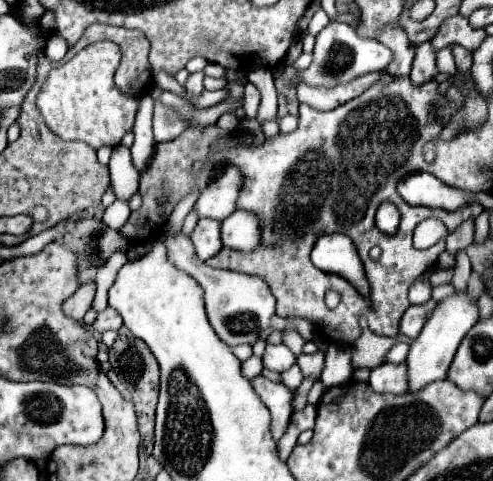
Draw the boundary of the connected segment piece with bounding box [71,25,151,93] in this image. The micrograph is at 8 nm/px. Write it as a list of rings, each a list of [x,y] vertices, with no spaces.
[[[93,25],[85,31],[85,37],[71,49],[77,53],[81,47],[93,41],[113,41],[121,49],[121,65],[117,69],[117,87],[121,91],[135,91],[143,93],[143,89],[151,81],[151,71],[147,67],[147,53],[149,41],[141,31],[129,31],[123,27],[111,25]]]

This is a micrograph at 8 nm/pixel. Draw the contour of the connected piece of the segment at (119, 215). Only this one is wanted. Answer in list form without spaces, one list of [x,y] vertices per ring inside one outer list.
[[[117,199],[115,203],[111,203],[111,205],[105,209],[103,223],[109,225],[111,229],[119,229],[119,227],[125,225],[125,221],[129,219],[129,213],[131,213],[129,205],[127,205],[125,201],[119,201],[119,199]]]

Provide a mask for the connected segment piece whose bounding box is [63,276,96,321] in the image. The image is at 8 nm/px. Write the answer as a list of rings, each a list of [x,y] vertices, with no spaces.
[[[91,276],[85,283],[65,303],[63,303],[63,311],[73,317],[73,319],[83,319],[83,315],[87,313],[91,306],[96,292],[96,283],[94,276]]]

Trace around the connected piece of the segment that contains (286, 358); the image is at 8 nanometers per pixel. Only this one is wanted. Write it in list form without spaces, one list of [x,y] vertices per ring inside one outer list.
[[[267,345],[265,355],[263,355],[263,365],[271,371],[279,371],[283,373],[285,369],[289,369],[295,363],[295,355],[291,353],[291,349],[287,345]]]

